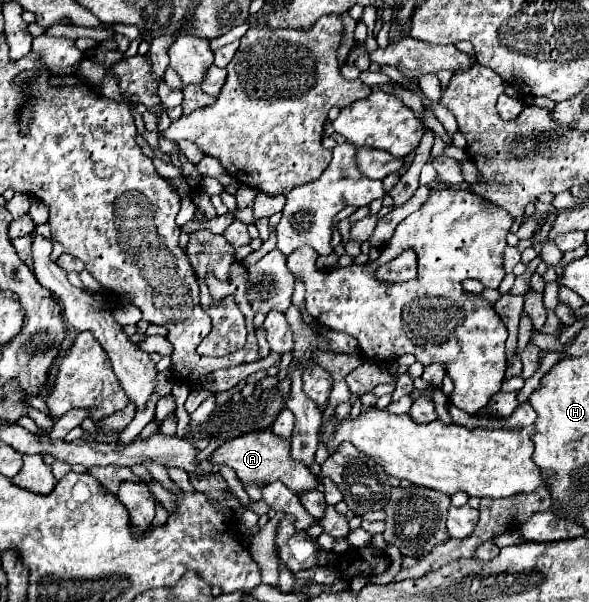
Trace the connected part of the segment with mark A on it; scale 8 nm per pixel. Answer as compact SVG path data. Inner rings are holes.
M261 430L261 432L249 432L245 436L237 436L235 440L225 442L223 446L219 446L213 454L211 454L211 462L215 466L219 464L227 464L237 478L241 480L243 486L247 484L255 484L255 486L267 486L275 480L283 482L291 492L301 494L301 492L309 492L317 486L317 478L311 474L311 470L295 460L291 460L291 446L281 440L279 436L275 436L271 430Z

